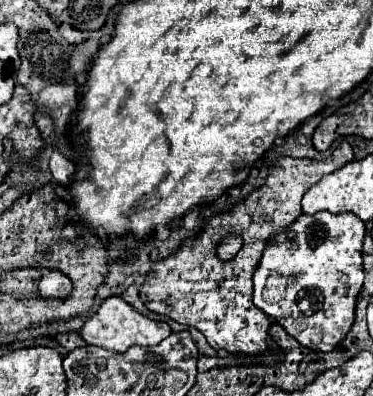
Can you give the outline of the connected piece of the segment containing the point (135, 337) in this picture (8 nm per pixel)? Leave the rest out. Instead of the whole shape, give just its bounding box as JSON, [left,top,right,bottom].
[80,296,170,352]

